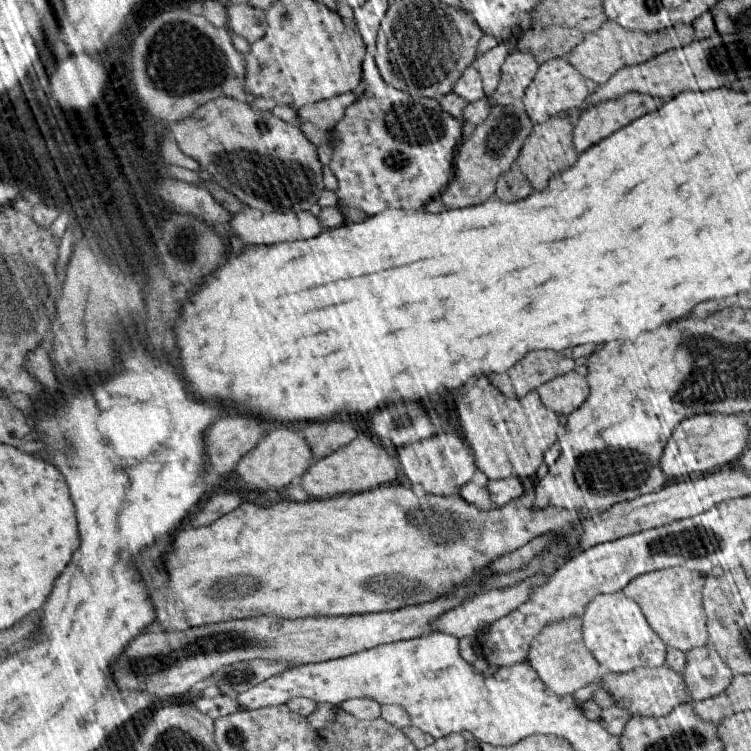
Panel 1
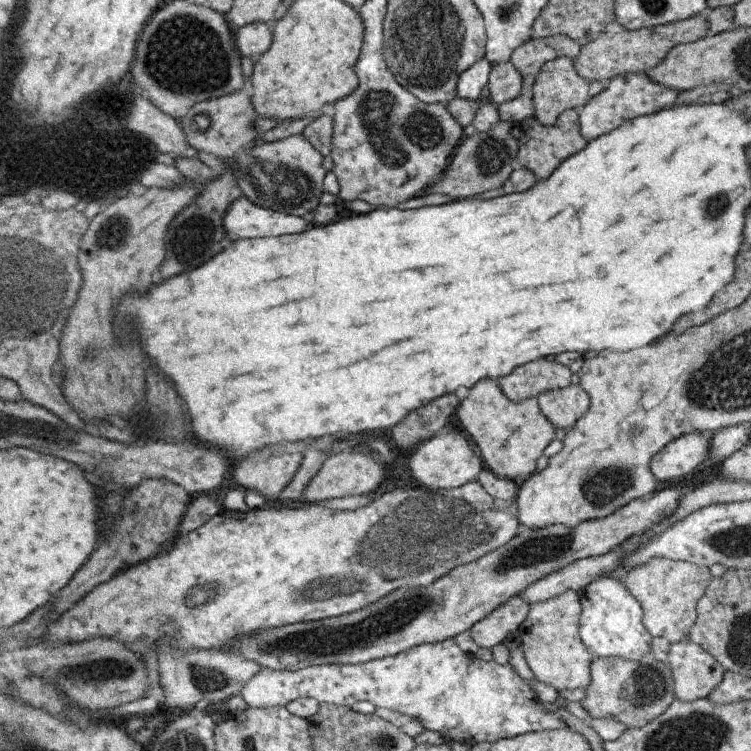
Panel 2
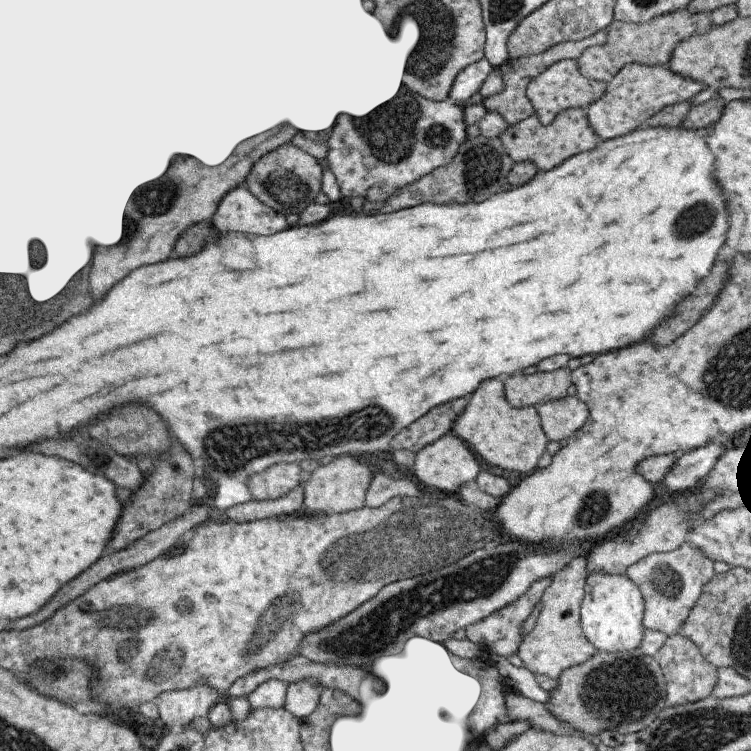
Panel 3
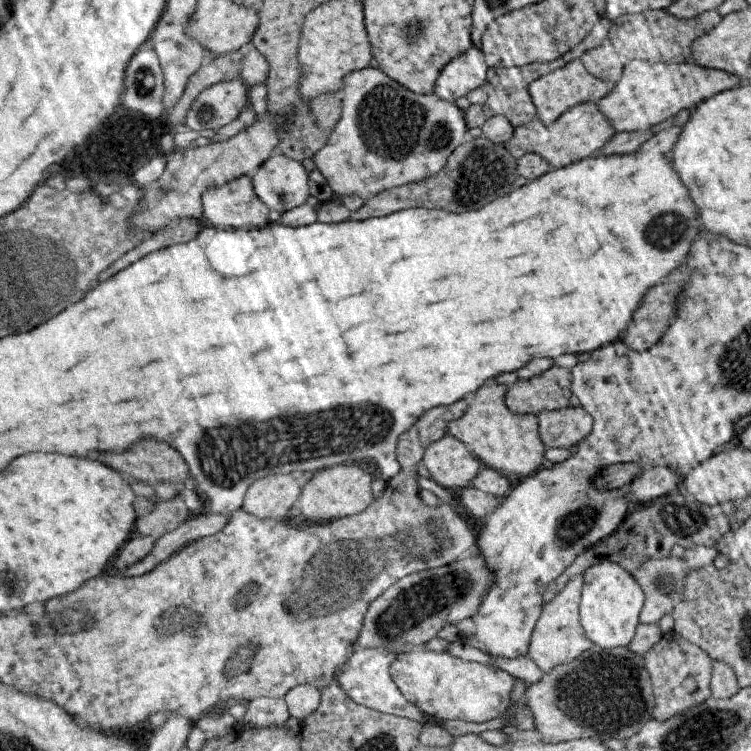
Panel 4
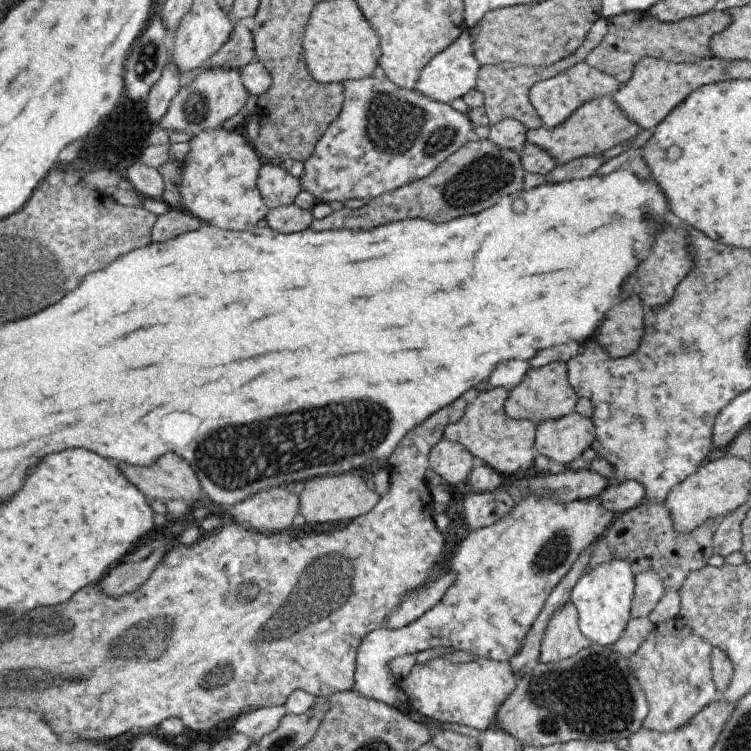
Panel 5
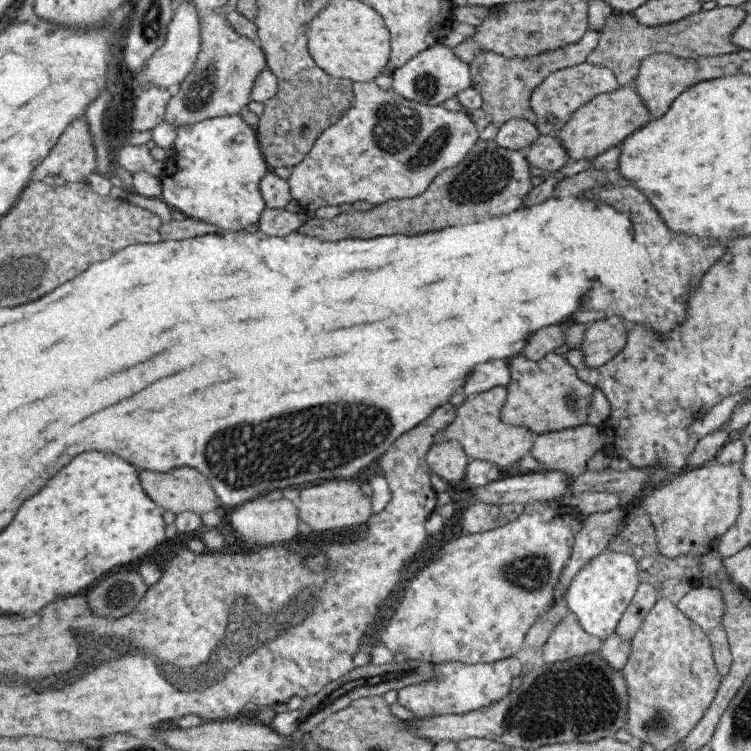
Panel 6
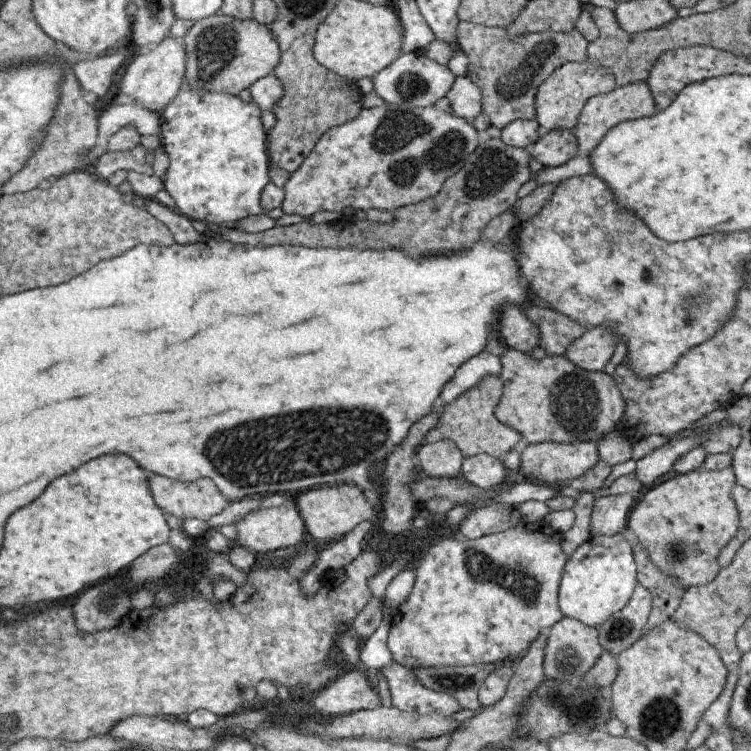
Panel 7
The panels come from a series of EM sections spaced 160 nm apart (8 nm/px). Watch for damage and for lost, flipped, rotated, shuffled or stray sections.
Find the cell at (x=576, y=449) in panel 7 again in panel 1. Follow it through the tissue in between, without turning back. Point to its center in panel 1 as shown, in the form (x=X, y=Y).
(x=561, y=395)

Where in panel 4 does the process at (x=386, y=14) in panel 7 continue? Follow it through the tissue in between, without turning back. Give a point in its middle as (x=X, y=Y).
(x=334, y=44)

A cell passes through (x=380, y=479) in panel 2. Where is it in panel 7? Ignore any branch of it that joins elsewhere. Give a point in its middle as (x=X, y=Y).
(x=332, y=512)

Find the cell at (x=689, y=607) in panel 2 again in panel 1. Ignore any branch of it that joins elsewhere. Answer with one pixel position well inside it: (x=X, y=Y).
(x=671, y=599)

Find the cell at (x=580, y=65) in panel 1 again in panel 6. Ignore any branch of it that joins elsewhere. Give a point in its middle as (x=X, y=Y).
(x=622, y=44)

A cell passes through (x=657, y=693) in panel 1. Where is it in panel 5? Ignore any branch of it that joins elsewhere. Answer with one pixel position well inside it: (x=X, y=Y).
(x=593, y=697)

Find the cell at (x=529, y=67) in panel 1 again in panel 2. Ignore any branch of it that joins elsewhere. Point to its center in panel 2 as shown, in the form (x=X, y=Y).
(x=504, y=84)

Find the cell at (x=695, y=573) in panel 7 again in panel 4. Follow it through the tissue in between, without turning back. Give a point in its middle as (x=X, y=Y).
(x=729, y=477)

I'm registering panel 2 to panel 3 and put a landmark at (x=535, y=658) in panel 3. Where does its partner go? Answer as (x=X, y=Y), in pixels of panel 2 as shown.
(x=535, y=658)

